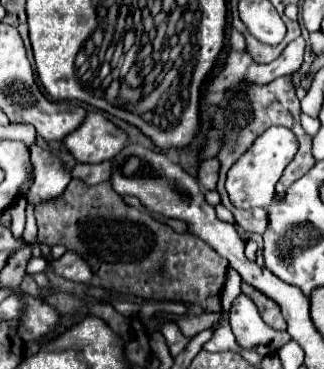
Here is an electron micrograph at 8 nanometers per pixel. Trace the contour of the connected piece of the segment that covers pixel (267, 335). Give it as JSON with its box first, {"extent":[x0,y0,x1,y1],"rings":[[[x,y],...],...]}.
{"extent":[231,295,277,349],"rings":[[[239,295],[231,307],[231,329],[237,345],[243,349],[257,349],[259,345],[271,345],[277,331],[271,329],[259,315],[255,303],[247,295]]]}

